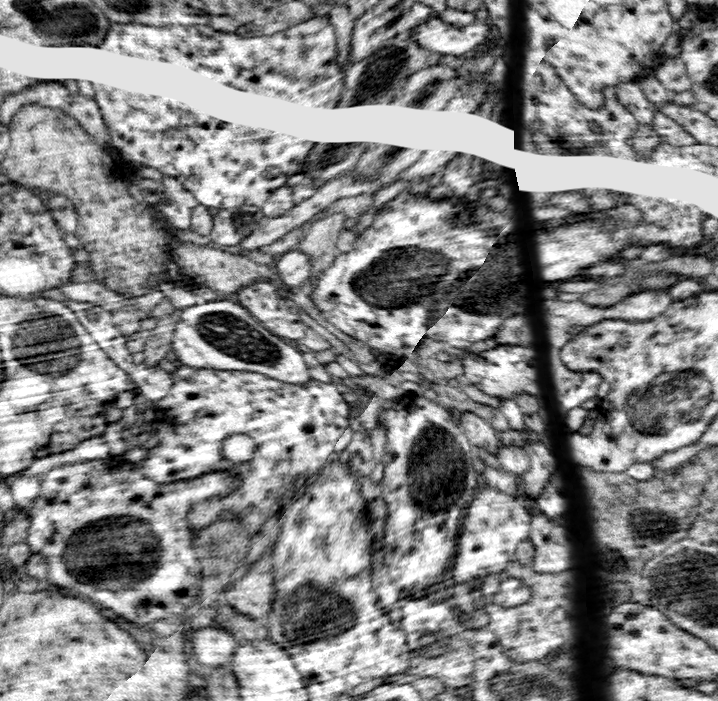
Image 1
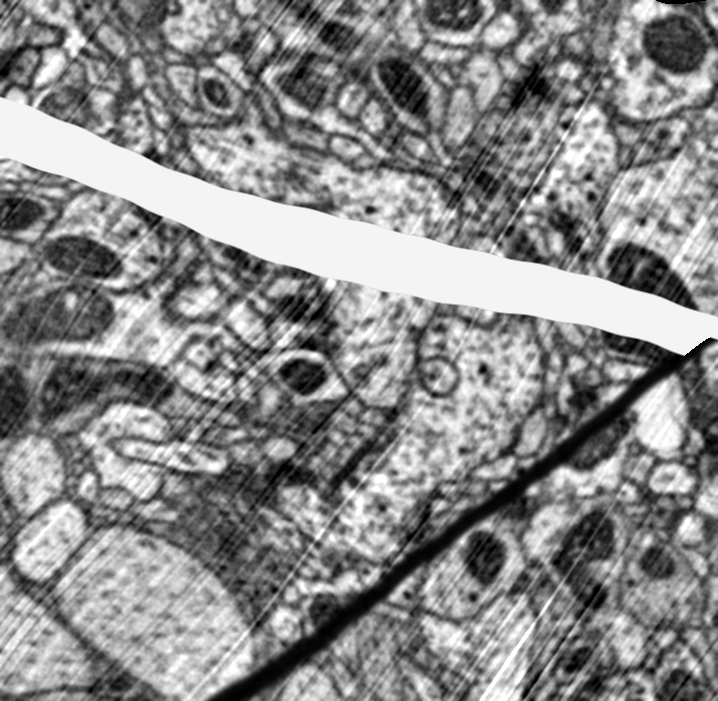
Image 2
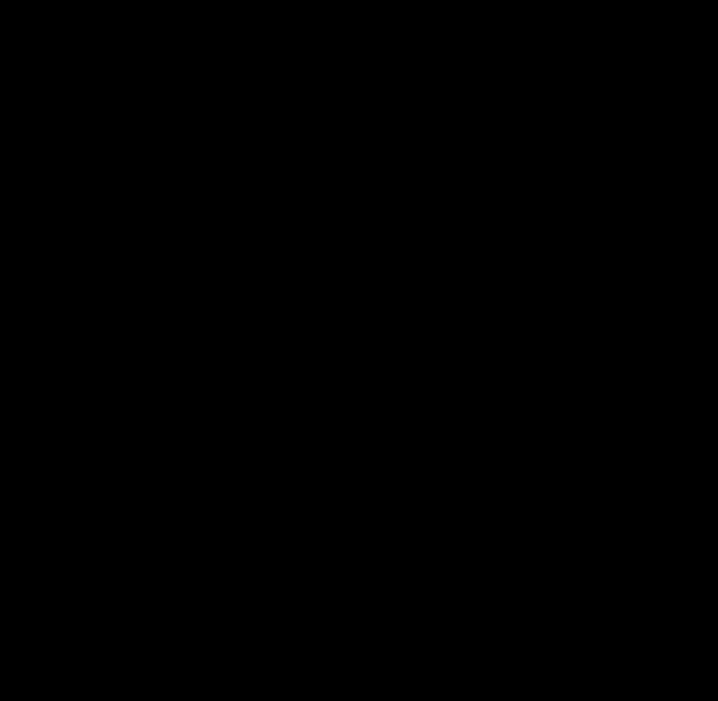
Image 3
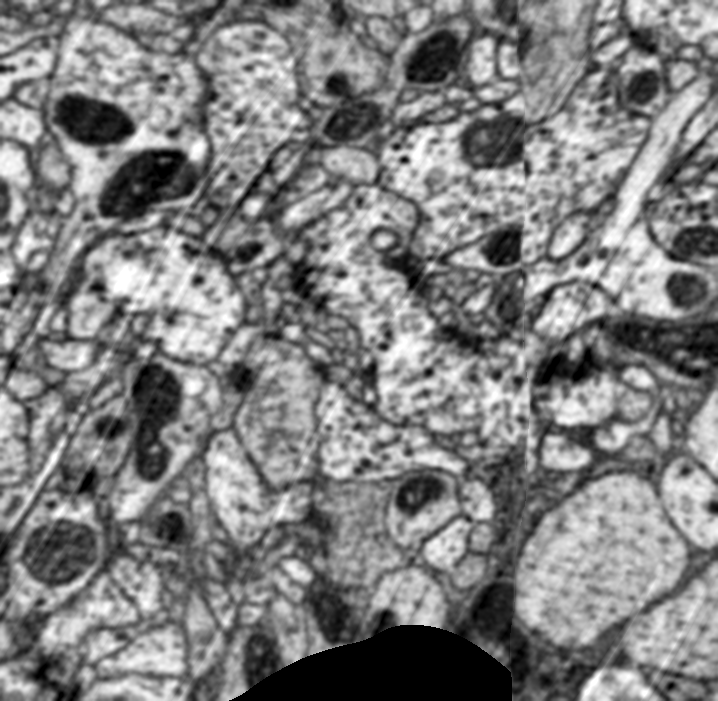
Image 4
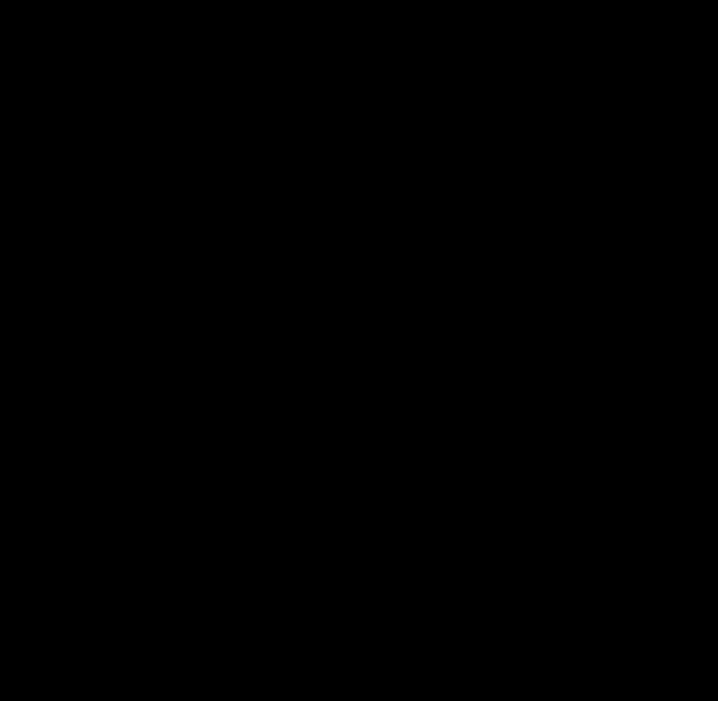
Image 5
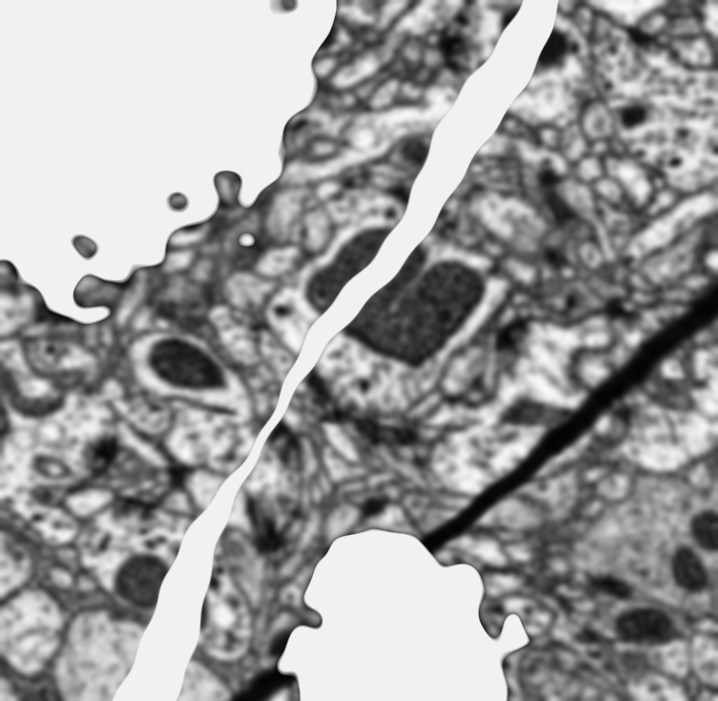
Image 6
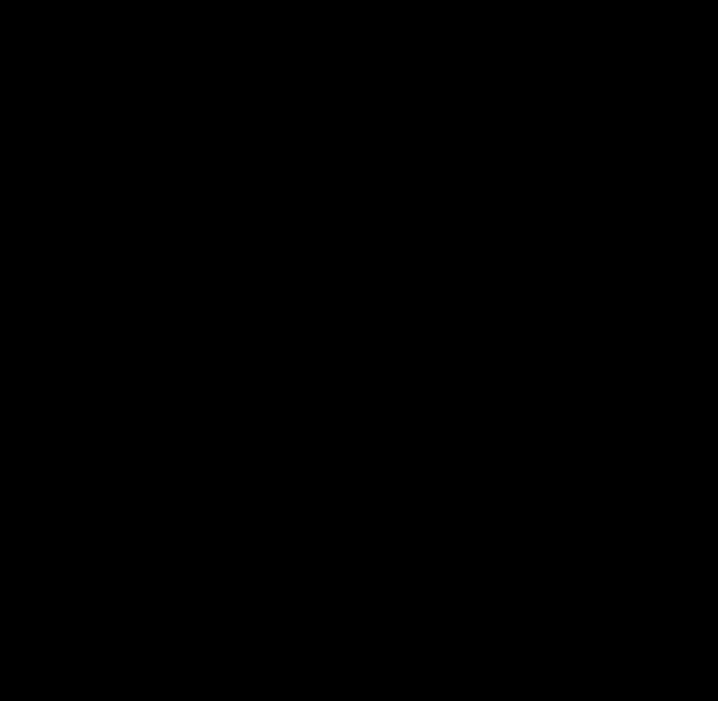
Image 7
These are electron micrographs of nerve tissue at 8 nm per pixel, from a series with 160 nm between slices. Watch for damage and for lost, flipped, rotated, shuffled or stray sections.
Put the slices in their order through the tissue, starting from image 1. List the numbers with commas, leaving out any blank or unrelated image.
1, 6, 2, 4

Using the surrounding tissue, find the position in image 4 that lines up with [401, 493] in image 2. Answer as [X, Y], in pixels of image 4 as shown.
[402, 339]

